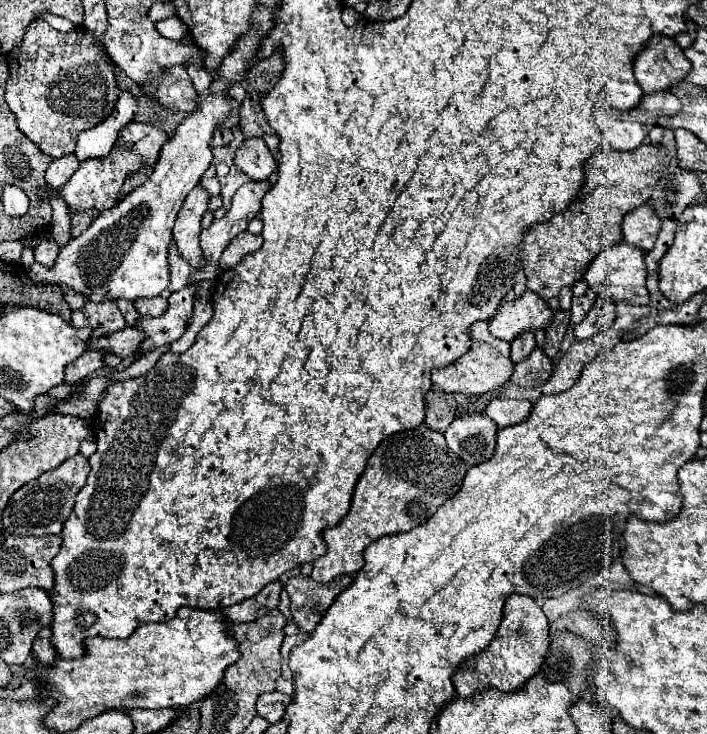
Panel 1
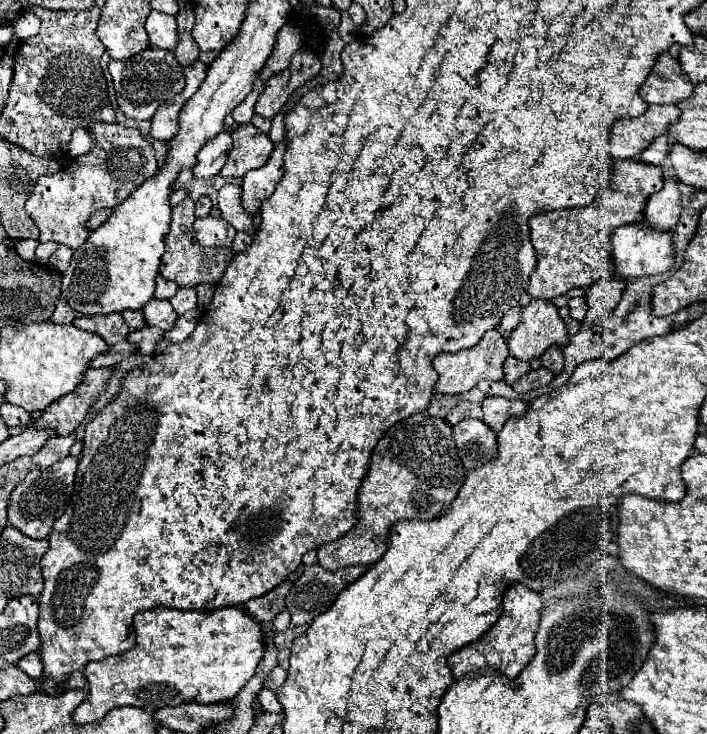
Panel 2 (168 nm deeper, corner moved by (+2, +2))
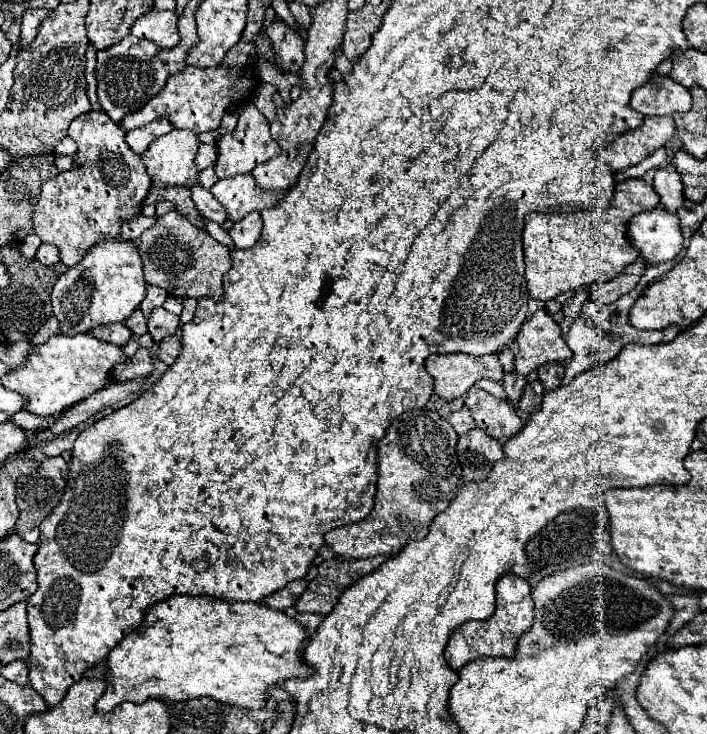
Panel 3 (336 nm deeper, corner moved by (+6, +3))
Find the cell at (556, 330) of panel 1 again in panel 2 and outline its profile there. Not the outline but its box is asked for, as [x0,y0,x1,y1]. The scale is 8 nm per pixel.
[542,346,564,374]

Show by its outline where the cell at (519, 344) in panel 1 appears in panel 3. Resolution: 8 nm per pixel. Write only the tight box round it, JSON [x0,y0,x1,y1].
[502,371,526,405]

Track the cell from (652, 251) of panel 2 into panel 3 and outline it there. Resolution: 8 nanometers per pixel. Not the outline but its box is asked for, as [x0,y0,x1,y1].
[628,207,682,265]

